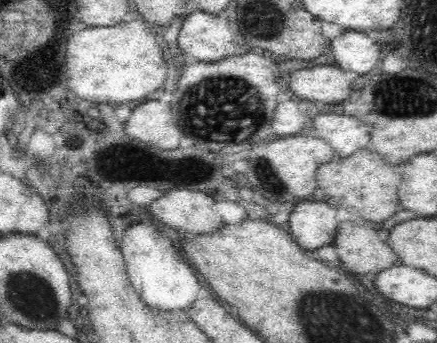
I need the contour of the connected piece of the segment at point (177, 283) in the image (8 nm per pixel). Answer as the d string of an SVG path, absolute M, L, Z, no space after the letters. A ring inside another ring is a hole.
M141 214L137 220L124 230L120 243L120 251L124 256L124 265L130 284L141 297L141 300L153 310L186 310L198 298L197 293L200 288L193 268L189 262L183 260L183 256L179 255L179 251L171 243L171 240L161 237L159 229L148 222L144 215Z

